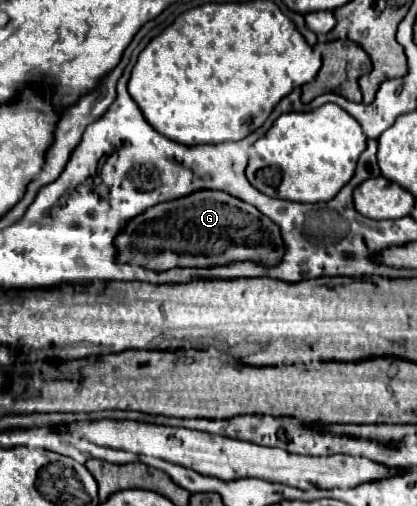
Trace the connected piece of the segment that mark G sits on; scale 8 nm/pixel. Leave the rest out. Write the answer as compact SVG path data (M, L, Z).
M217 189L193 191L185 197L149 207L125 223L113 245L117 249L115 261L157 273L175 267L211 269L241 261L275 267L285 255L281 229L275 221L257 207Z

